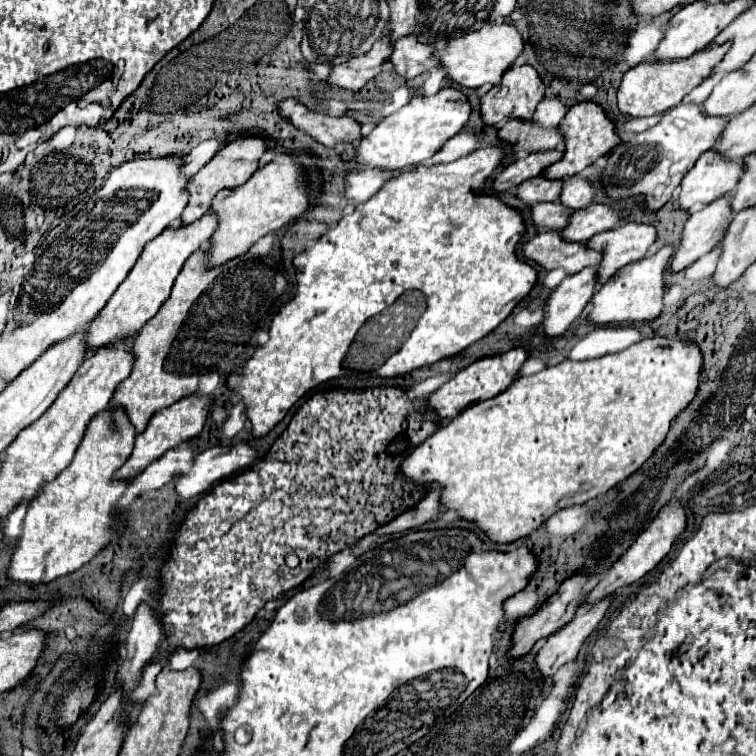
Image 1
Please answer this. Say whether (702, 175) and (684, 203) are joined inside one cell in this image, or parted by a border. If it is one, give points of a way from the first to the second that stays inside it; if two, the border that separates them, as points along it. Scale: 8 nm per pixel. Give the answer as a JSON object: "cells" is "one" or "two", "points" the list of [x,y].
{"cells":"one","points":[[687,188]]}

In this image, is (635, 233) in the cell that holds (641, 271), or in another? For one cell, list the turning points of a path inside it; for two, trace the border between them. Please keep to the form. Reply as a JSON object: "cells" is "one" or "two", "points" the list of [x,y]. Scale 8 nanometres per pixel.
{"cells":"two","points":[[597,286],[603,285],[615,272],[622,270],[625,266],[642,261],[652,251]]}

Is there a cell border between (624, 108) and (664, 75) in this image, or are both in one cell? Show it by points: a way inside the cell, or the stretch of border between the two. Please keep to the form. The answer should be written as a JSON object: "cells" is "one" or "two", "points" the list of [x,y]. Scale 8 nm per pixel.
{"cells":"one","points":[[627,94],[649,73]]}

